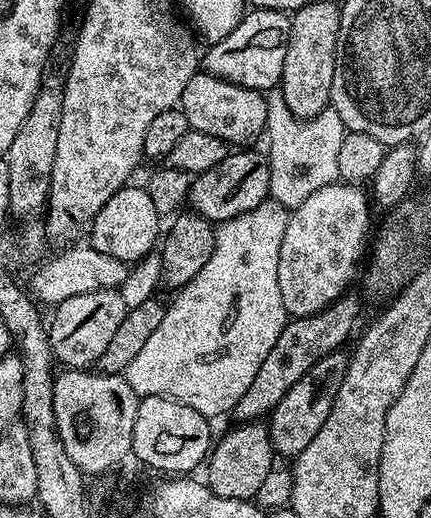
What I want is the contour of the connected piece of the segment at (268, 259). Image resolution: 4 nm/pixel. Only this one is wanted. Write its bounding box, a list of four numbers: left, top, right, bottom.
[124,201,291,419]

